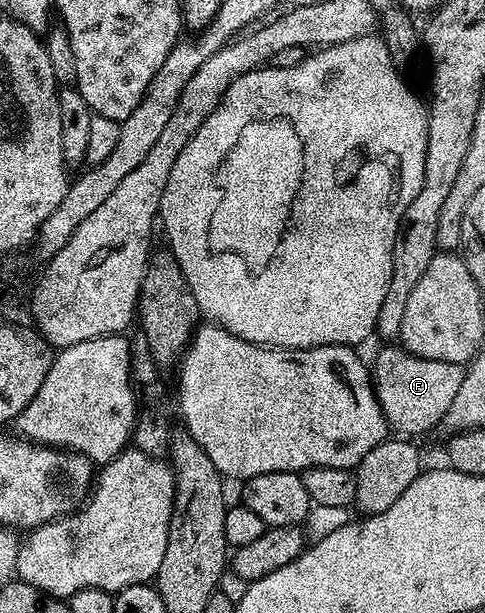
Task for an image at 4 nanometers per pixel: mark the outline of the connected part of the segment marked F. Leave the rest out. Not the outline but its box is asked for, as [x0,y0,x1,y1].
[369,346,465,438]

